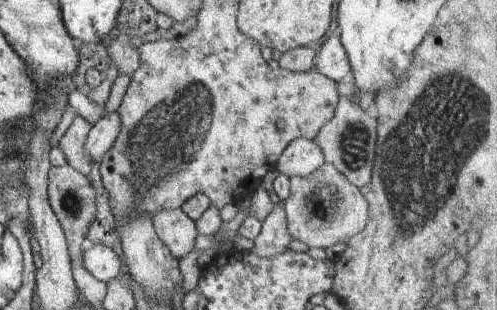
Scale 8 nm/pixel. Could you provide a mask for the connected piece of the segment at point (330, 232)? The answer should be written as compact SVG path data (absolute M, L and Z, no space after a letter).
M327 163L310 176L290 178L285 213L292 240L306 244L309 249L326 249L337 243L347 243L353 236L359 235L369 221L367 200L360 189L351 184L333 164Z

